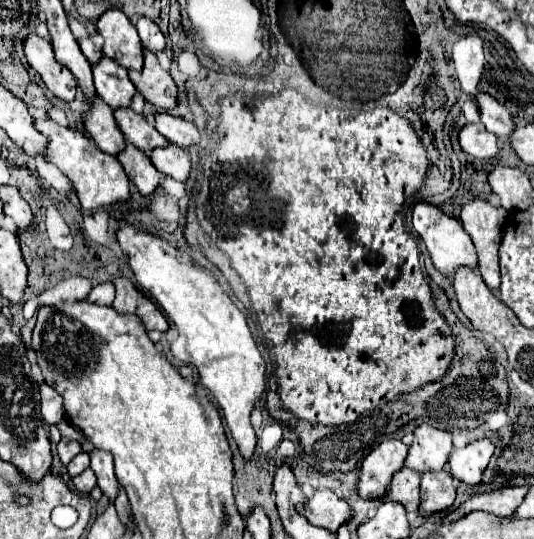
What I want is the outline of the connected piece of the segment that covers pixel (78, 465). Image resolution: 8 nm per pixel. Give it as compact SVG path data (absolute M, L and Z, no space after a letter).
M80 452L70 464L66 464L66 470L70 476L78 476L80 472L84 472L90 466L90 456L86 452Z

